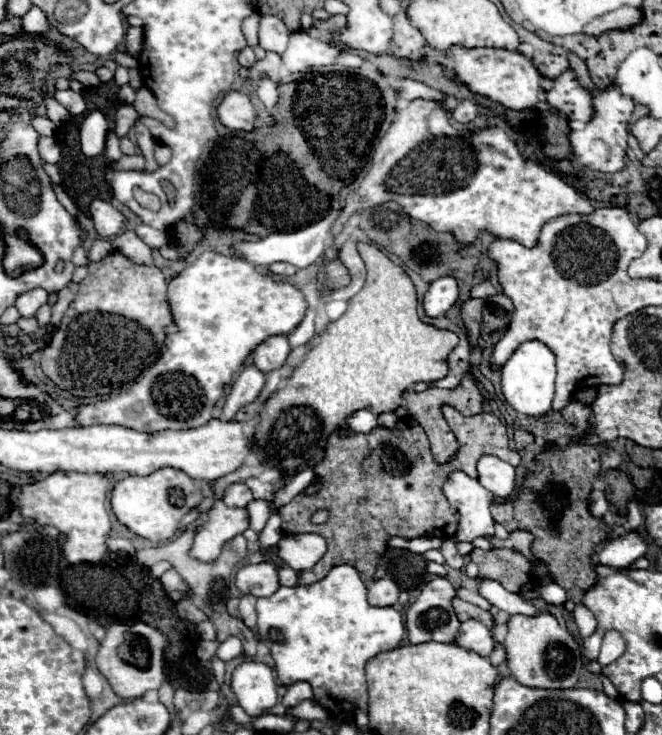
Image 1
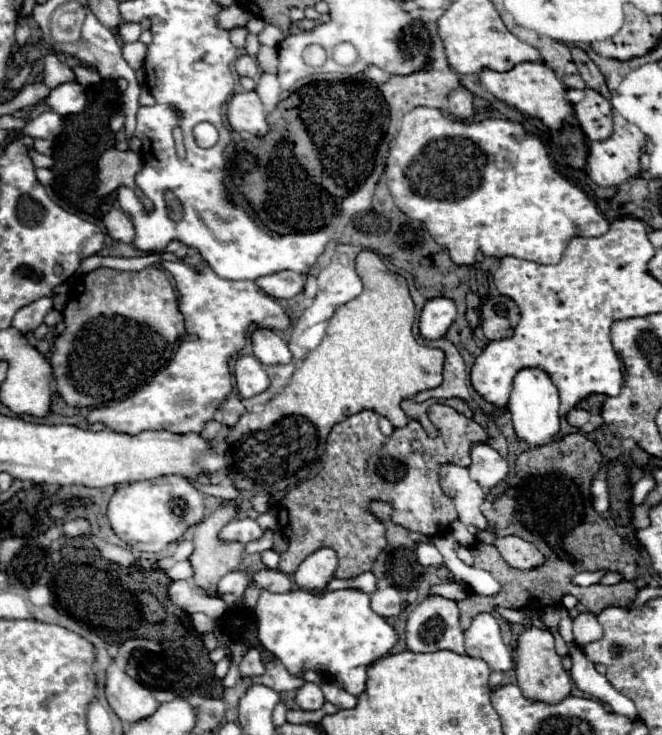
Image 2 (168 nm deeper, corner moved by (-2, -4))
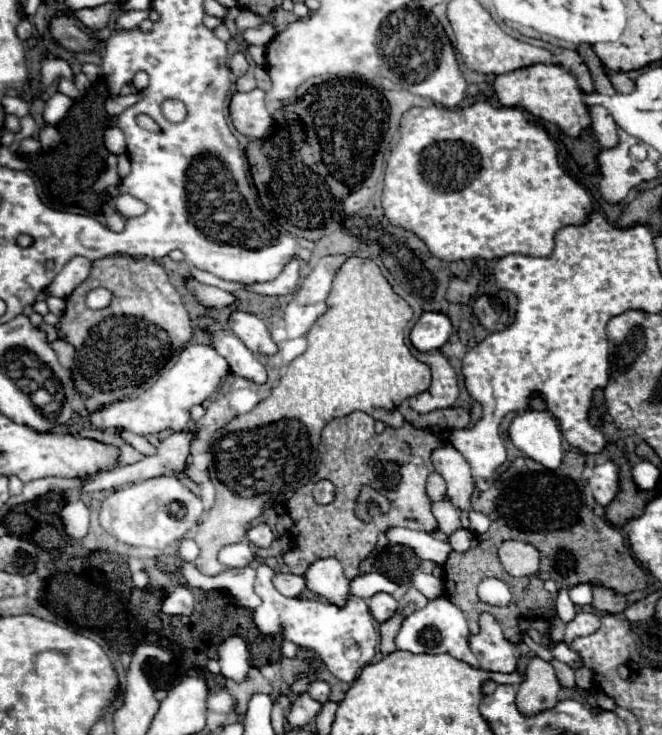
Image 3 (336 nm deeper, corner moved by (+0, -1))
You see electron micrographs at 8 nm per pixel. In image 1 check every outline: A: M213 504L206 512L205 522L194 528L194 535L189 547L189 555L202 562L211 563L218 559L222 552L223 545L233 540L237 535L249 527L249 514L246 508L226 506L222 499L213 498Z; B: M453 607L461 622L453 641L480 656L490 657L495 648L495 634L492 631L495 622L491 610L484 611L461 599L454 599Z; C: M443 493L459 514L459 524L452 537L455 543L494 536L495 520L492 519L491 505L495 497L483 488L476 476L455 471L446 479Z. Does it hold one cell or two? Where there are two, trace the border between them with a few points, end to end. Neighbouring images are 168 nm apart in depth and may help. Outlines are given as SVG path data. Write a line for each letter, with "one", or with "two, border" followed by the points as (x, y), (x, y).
A: one
B: two, border (461, 623), (465, 619), (473, 618), (481, 621), (491, 630)
C: one

